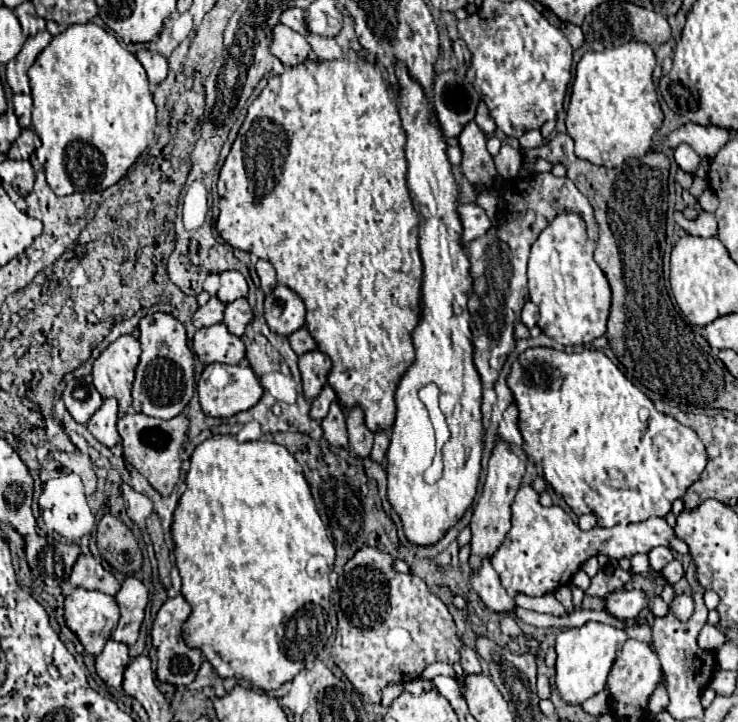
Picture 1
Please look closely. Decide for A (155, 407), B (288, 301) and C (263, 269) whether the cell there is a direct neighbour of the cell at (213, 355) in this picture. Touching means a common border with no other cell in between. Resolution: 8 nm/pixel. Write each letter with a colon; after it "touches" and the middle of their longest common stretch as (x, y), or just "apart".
A: touches (193, 353)
B: apart
C: apart

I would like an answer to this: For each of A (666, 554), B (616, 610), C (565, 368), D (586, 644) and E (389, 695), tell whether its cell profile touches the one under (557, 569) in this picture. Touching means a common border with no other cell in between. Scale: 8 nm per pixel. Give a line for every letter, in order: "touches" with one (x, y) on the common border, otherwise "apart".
A: touches (656, 547)
B: apart
C: touches (631, 523)
D: apart
E: apart

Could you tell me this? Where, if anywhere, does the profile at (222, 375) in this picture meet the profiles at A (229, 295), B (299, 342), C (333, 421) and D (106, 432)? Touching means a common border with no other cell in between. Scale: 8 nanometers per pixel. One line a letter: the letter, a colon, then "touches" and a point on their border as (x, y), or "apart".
A: apart
B: apart
C: apart
D: apart

